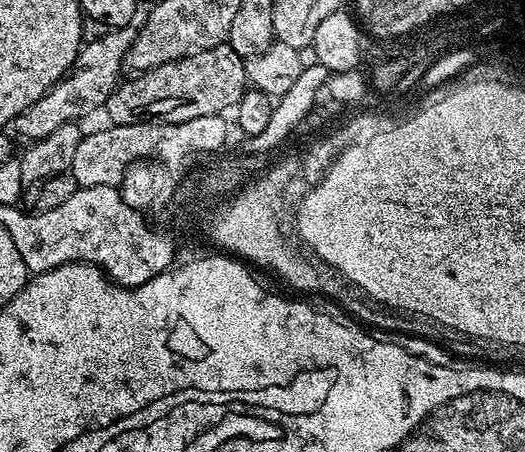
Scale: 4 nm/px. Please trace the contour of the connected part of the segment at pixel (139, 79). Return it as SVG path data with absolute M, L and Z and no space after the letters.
M227 43L214 49L199 51L178 61L158 65L149 71L139 72L132 80L121 82L104 102L103 110L108 111L107 122L121 127L134 125L138 121L139 111L152 111L159 103L168 103L171 99L185 99L198 115L224 115L239 104L250 84L246 77L244 58Z

